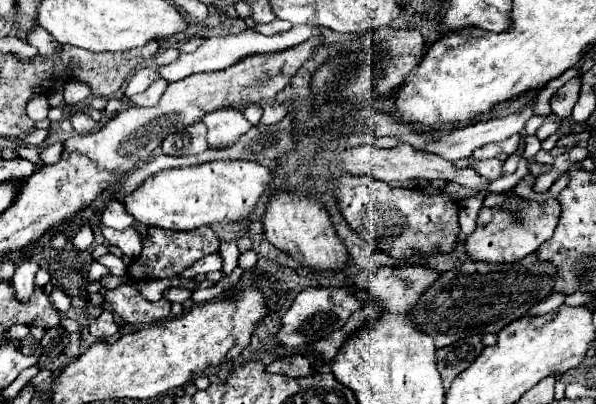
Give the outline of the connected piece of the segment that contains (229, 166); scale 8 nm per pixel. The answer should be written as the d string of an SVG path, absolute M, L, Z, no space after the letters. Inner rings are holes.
M244 160L208 162L196 168L174 168L148 178L128 200L126 210L142 226L160 226L166 230L192 230L186 226L236 224L246 220L274 178L268 166Z

